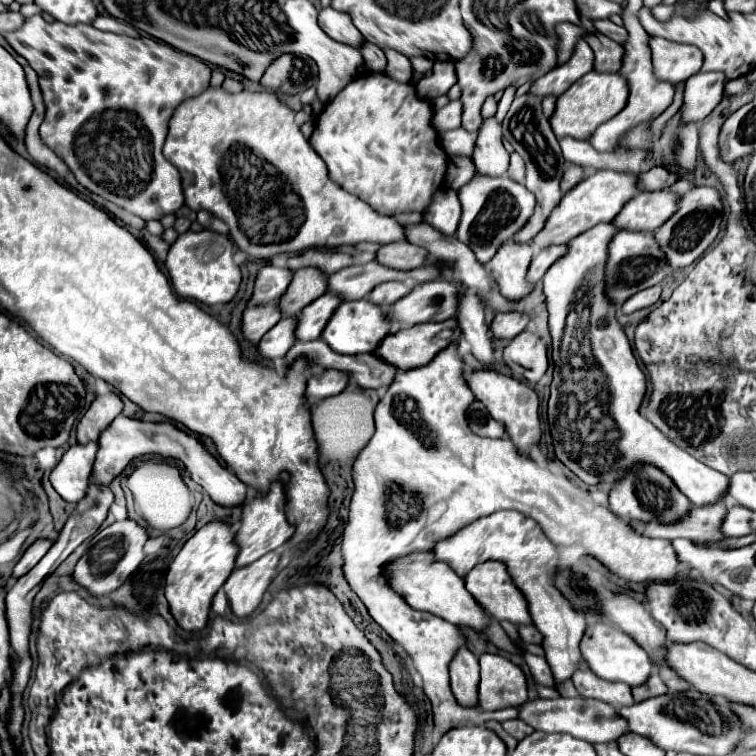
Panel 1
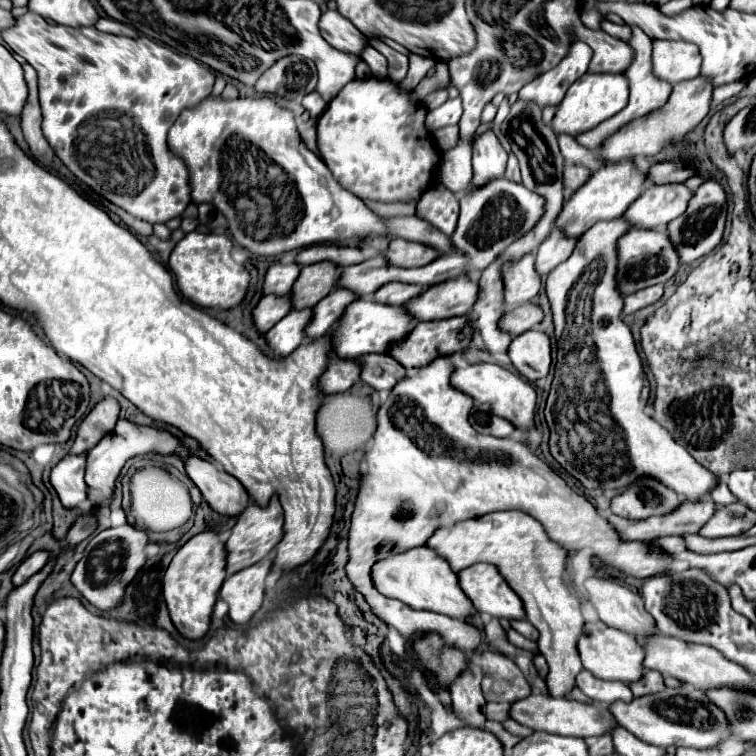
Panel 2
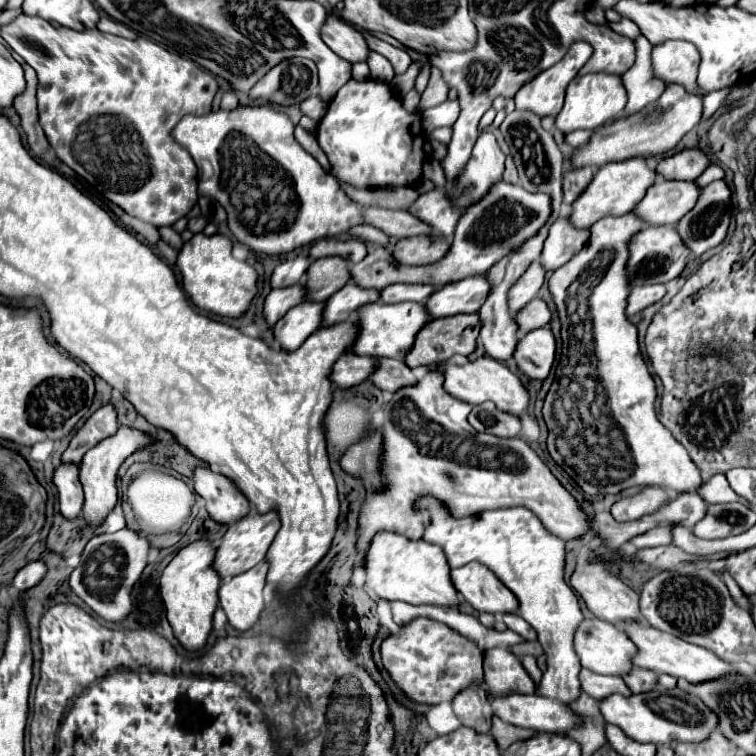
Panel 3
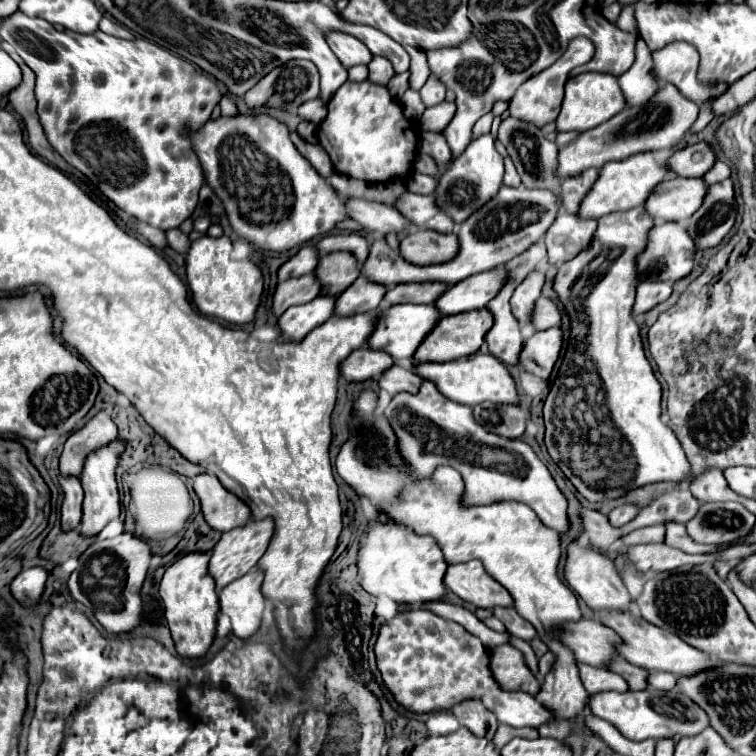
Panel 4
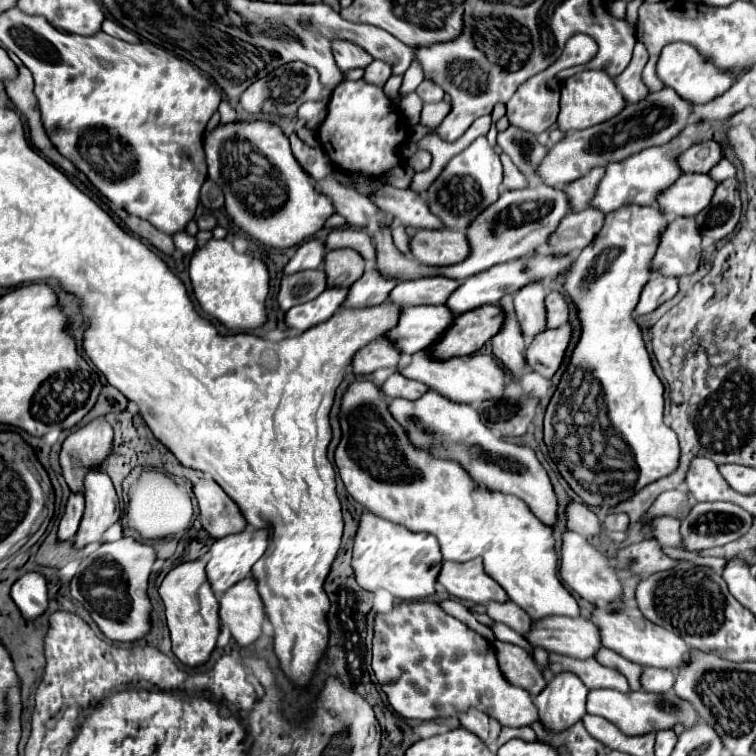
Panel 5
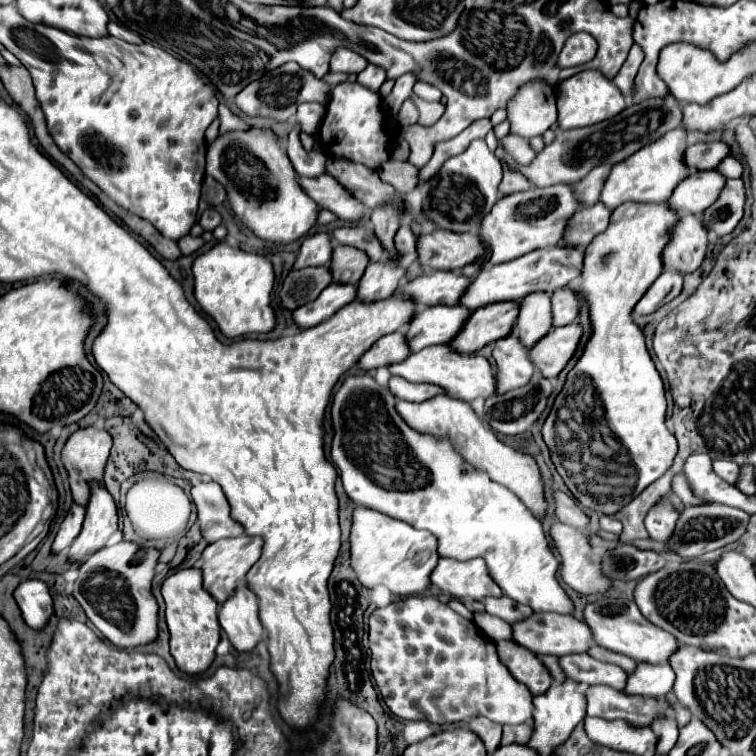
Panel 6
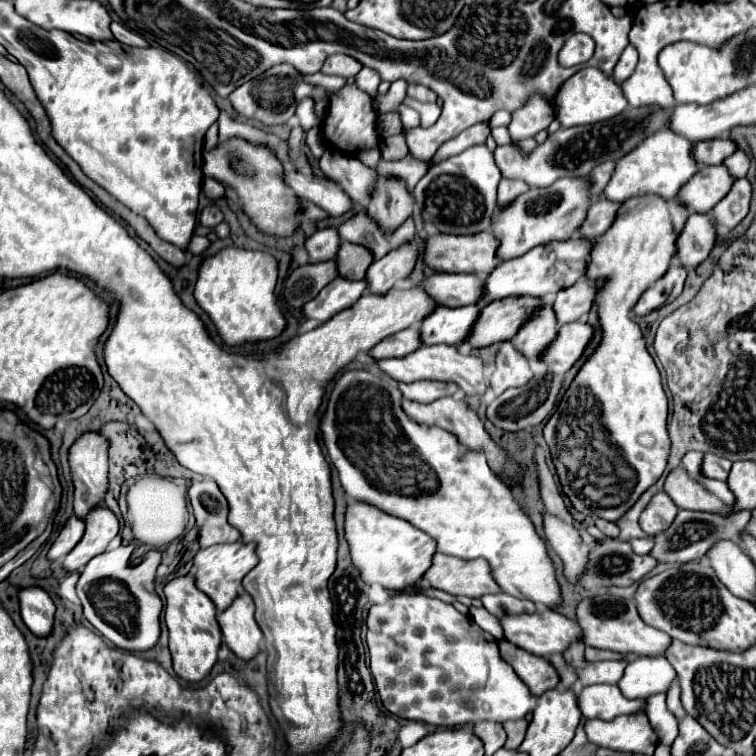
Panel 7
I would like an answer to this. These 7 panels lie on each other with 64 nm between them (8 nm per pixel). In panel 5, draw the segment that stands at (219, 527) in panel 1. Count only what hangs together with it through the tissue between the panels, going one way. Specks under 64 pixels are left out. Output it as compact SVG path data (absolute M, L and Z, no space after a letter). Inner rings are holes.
M184 562L178 564L172 572L166 574L164 582L160 584L160 596L166 606L166 620L172 636L172 654L190 668L202 666L208 662L218 634L220 634L220 618L218 618L218 600L208 584L204 562Z

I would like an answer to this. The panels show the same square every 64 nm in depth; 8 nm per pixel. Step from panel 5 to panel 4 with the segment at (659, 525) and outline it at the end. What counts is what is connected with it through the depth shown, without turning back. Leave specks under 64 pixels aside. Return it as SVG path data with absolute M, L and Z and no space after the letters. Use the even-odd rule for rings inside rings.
M666 522L666 536L664 536L664 544L672 546L672 548L678 548L682 552L688 552L688 554L706 554L706 552L712 552L716 550L718 546L704 546L704 544L696 544L684 530L684 524L680 522Z

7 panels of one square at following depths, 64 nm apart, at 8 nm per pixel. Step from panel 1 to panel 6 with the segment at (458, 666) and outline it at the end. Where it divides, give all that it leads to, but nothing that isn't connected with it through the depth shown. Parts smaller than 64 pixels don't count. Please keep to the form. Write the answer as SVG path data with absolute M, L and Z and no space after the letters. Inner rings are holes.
M478 716L478 718L472 718L472 720L470 720L470 730L480 736L480 740L484 742L488 754L492 754L492 752L500 746L502 724L496 724L496 722L488 720L488 718Z

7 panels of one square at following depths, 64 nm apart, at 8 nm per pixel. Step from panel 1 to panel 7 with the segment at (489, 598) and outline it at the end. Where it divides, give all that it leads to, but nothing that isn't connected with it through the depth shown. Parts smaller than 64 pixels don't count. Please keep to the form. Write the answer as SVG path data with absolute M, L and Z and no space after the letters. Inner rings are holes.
M434 554L432 566L426 570L424 578L438 590L452 596L480 598L484 594L500 592L500 586L492 578L490 564L484 558L466 562L454 556Z

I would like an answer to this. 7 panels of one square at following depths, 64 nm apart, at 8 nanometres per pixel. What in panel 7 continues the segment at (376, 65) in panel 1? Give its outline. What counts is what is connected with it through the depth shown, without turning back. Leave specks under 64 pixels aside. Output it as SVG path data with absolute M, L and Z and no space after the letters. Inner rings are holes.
M362 68L358 74L356 74L356 86L364 92L368 92L370 96L376 96L376 90L378 90L378 84L380 84L380 76L370 70L370 68Z

